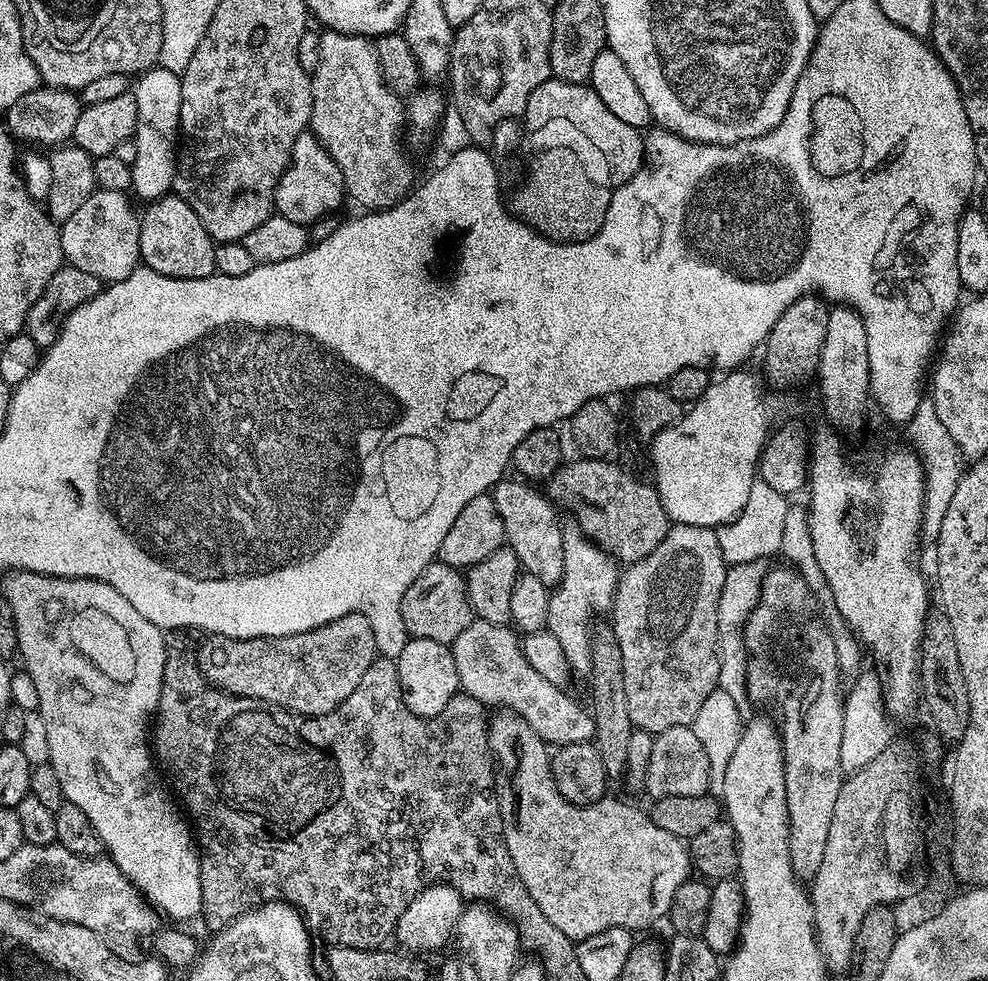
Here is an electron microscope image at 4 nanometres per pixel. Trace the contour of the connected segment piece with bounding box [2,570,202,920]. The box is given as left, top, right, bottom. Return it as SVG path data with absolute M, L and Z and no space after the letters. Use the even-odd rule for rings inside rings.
M11 571L3 577L4 588L2 594L6 602L10 602L11 621L16 626L16 646L19 659L24 659L23 671L34 678L34 687L38 689L38 711L42 716L42 722L46 722L47 741L50 746L50 754L47 763L54 766L58 774L58 782L62 782L62 794L67 803L78 806L82 814L90 820L90 826L94 828L100 839L103 851L107 859L114 861L118 870L130 881L132 887L140 893L141 897L157 913L169 916L172 920L192 920L202 912L202 878L200 877L200 854L197 841L194 839L193 829L186 819L185 813L178 807L177 801L170 795L169 789L160 785L161 777L152 773L154 769L154 752L150 747L150 725L154 720L154 713L158 706L158 698L162 690L162 670L164 669L165 650L164 632L150 618L142 618L114 586L106 586L101 580L90 578L58 578L47 576L37 572Z

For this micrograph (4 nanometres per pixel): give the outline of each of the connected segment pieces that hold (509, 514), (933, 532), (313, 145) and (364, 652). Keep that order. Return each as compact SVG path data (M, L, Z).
M505 478L495 485L490 495L502 519L505 543L514 550L521 569L541 579L543 585L553 588L562 576L563 527L558 524L555 505L547 495L534 488L537 487L521 479Z
M930 400L920 402L914 417L906 425L906 432L910 434L911 449L919 458L924 470L924 506L923 522L921 524L921 548L918 552L918 567L927 579L934 580L937 576L937 538L941 530L942 519L946 516L946 509L957 489L960 477L964 473L964 466L960 449L951 438L950 432L938 418L936 405Z
M309 130L298 134L298 142L294 142L292 160L276 187L275 211L282 218L290 218L290 222L307 226L324 216L339 213L343 200L346 200L344 179L334 158L330 158L330 154L313 132Z
M357 612L293 636L263 636L239 640L209 635L204 641L199 641L196 650L196 661L202 674L216 688L229 692L231 696L245 696L267 704L277 704L279 708L285 708L287 712L294 712L298 716L330 714L330 710L346 702L346 698L350 698L350 694L354 694L354 690L365 683L369 675L368 667L375 660L378 660L378 653L374 630L368 619Z

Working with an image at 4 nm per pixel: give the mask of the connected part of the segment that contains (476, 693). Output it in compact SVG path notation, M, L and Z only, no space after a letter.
M474 618L465 630L455 639L450 646L454 664L458 671L458 678L461 691L470 697L475 698L480 704L487 707L509 708L519 714L528 726L544 742L550 746L559 748L572 743L590 742L595 739L596 727L594 726L591 713L576 704L559 685L550 683L548 679L542 678L528 662L520 647L520 640L517 633L509 626L486 622Z

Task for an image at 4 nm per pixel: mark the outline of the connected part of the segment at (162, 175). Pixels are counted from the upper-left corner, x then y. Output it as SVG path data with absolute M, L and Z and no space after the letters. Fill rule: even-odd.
M153 66L147 72L139 73L134 84L134 95L138 102L138 122L136 123L136 153L130 156L132 170L131 191L137 192L144 202L151 202L160 196L169 195L172 180L176 177L178 141L180 135L180 111L182 110L181 73L171 72Z

